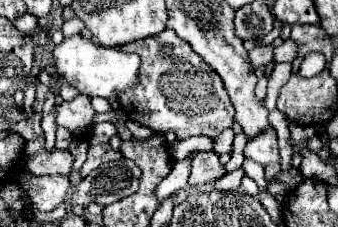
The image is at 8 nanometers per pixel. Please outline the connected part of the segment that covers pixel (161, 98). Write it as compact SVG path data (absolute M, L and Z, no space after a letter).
M171 29L127 43L119 49L141 57L141 83L133 87L133 91L121 93L121 109L131 121L141 123L155 133L173 131L177 139L193 135L207 135L215 139L221 131L235 123L233 103L217 71L193 53L189 43L179 39Z

